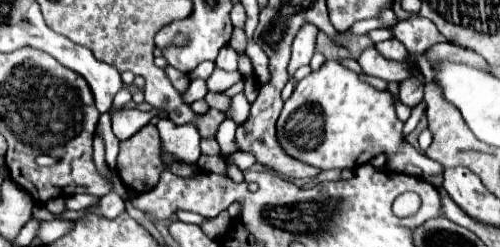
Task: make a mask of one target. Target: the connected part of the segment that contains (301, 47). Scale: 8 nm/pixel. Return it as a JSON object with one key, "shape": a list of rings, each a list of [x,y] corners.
{"shape":[[[311,23],[303,25],[297,33],[297,37],[293,39],[293,47],[291,47],[291,61],[287,65],[287,71],[289,71],[289,77],[295,75],[295,71],[301,67],[301,65],[309,65],[311,57],[313,57],[313,51],[315,51],[315,37],[317,37],[319,29]]]}

